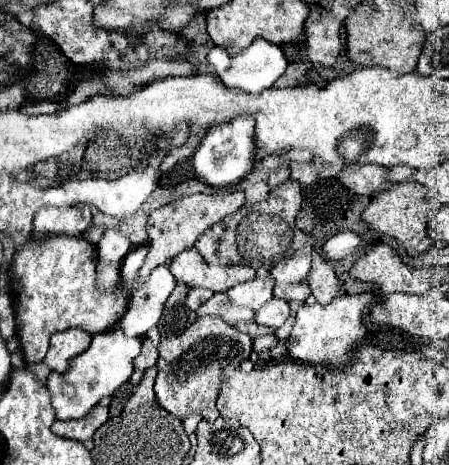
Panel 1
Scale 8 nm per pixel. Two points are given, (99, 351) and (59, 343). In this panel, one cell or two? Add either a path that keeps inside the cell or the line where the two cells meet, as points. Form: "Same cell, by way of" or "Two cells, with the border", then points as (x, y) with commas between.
Two cells, with the border (52, 371), (59, 372), (60, 374), (66, 373), (70, 367), (70, 362), (76, 356), (85, 352), (87, 347), (90, 347), (93, 337)

